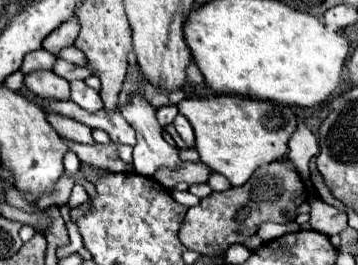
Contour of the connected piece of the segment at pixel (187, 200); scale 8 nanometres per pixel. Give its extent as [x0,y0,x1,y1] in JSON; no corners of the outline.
[171,190,200,207]

